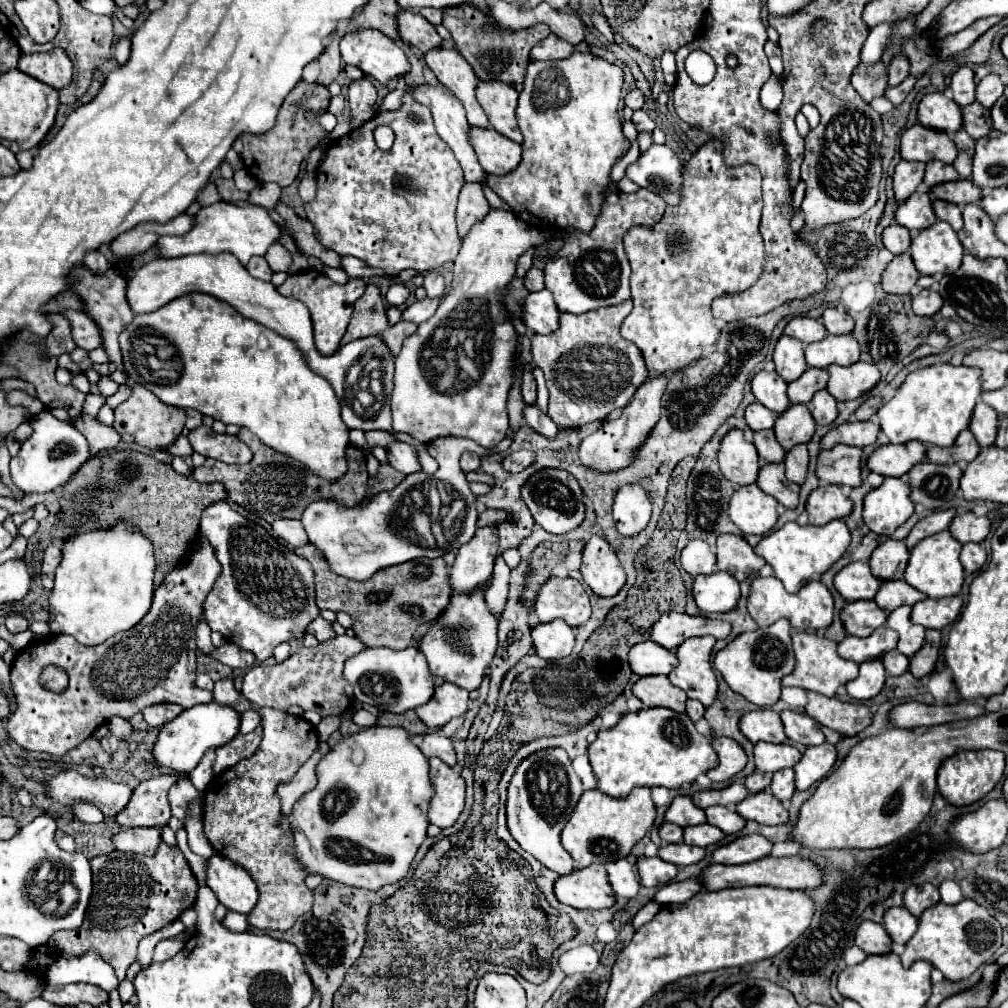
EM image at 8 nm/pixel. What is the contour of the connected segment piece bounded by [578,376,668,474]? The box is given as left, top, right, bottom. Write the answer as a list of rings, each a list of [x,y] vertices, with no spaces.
[[[652,376],[652,378],[648,378],[636,390],[630,404],[620,410],[618,418],[606,420],[594,434],[586,436],[580,442],[580,448],[578,448],[580,462],[586,468],[594,470],[596,474],[616,472],[616,470],[622,470],[622,468],[630,466],[636,452],[638,452],[638,448],[642,448],[642,444],[646,442],[646,436],[652,432],[652,428],[660,420],[660,400],[662,400],[666,384],[668,384],[668,376]]]

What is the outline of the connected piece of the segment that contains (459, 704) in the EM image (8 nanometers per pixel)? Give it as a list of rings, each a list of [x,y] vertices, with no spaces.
[[[444,682],[434,690],[430,702],[416,708],[416,714],[428,728],[442,728],[446,722],[468,710],[468,700],[468,690],[462,690],[452,682]]]

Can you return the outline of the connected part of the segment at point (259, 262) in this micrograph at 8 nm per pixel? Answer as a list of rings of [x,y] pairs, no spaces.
[[[254,256],[248,264],[246,264],[246,270],[254,276],[254,278],[260,278],[260,280],[270,280],[270,276],[272,276],[272,270],[270,270],[270,266],[266,264],[266,260],[264,258],[260,258],[260,256]]]

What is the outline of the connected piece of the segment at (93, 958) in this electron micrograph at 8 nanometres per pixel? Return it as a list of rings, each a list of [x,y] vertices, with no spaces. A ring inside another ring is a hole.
[[[90,950],[78,958],[56,958],[54,964],[46,970],[46,980],[50,986],[64,986],[74,982],[88,982],[100,986],[106,992],[118,988],[118,980],[114,968],[98,956],[98,952]]]

